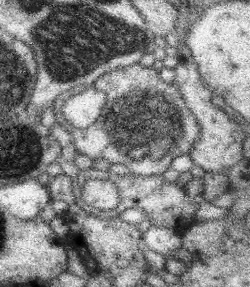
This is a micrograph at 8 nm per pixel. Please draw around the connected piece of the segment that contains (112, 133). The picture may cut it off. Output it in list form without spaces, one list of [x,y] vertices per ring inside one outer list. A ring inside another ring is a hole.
[[[135,63],[116,68],[99,76],[90,87],[106,95],[101,114],[93,124],[77,129],[61,116],[64,99],[81,93],[87,88],[85,85],[76,85],[59,95],[51,103],[51,114],[55,114],[55,120],[61,122],[70,134],[77,154],[85,155],[93,162],[103,160],[109,164],[128,165],[132,171],[137,170],[137,174],[161,175],[175,157],[189,154],[194,142],[200,137],[199,123],[187,108],[176,84],[161,81],[152,66],[144,67]]]

